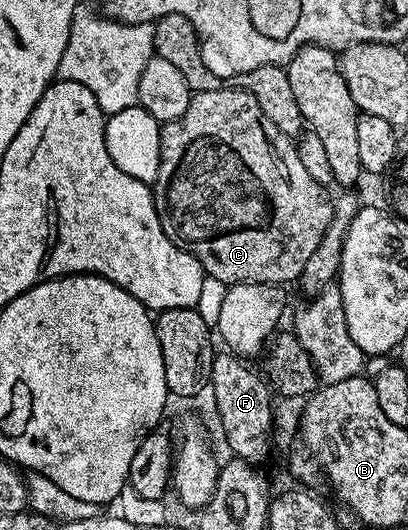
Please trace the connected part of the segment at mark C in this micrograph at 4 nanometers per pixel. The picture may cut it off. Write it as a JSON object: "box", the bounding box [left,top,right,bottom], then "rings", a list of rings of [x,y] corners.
{"box":[152,87,334,286],"rings":[[[223,87],[216,91],[204,91],[203,93],[194,93],[188,103],[188,111],[180,115],[180,119],[172,119],[162,125],[162,134],[160,135],[160,171],[158,178],[154,180],[152,192],[154,194],[154,206],[160,219],[160,227],[164,227],[164,235],[176,243],[184,251],[188,251],[196,257],[202,264],[203,270],[207,277],[220,279],[226,286],[232,285],[277,285],[285,286],[285,281],[297,282],[304,271],[304,265],[312,256],[312,251],[319,247],[321,239],[324,237],[328,225],[332,222],[334,202],[328,192],[327,186],[316,183],[312,175],[308,175],[304,163],[300,163],[298,146],[291,138],[286,137],[260,111],[260,103],[248,92],[241,87]]]}

